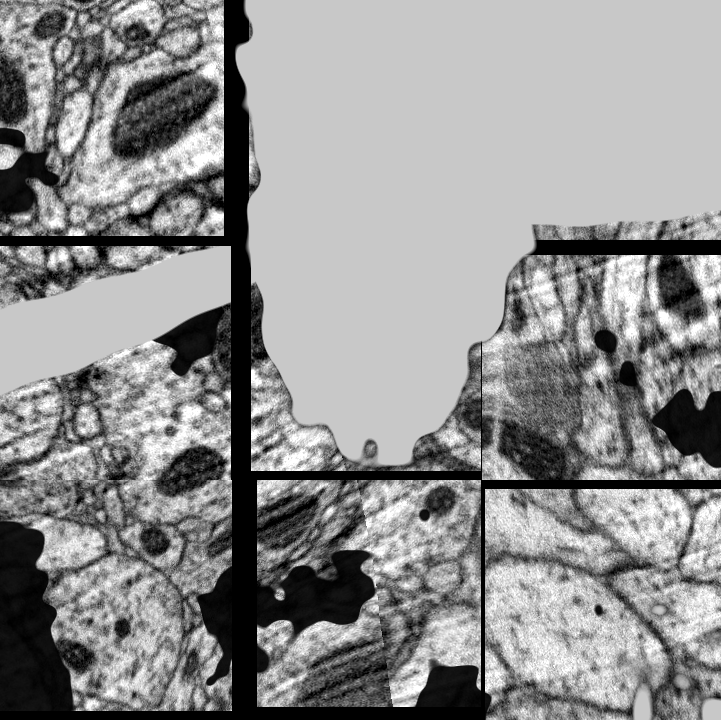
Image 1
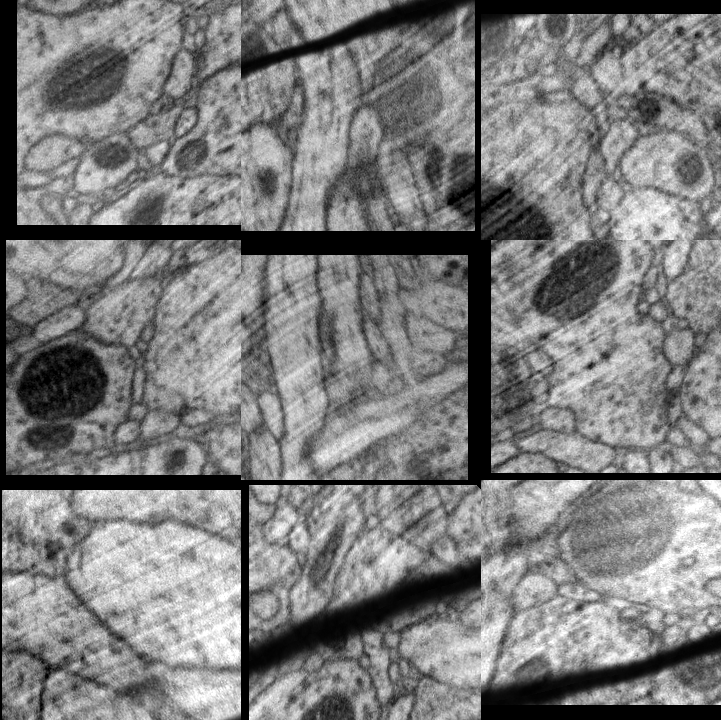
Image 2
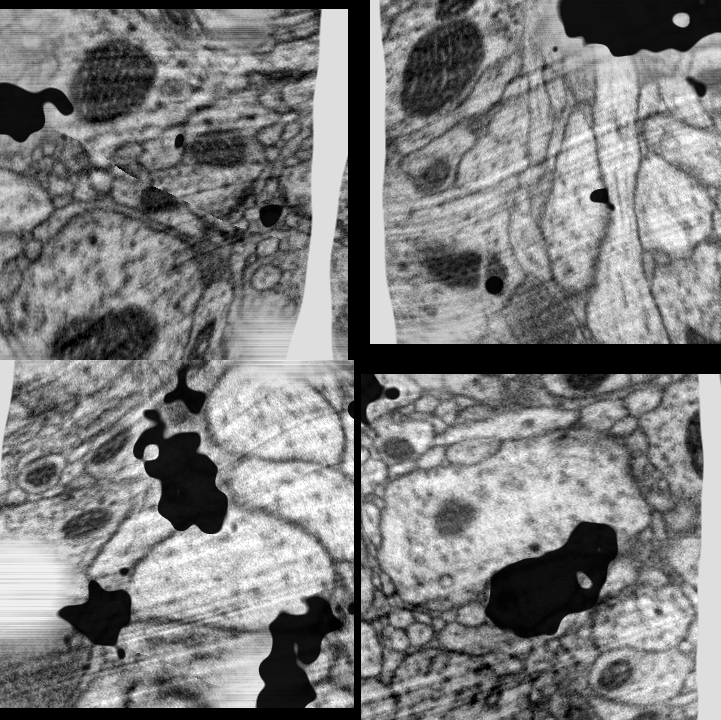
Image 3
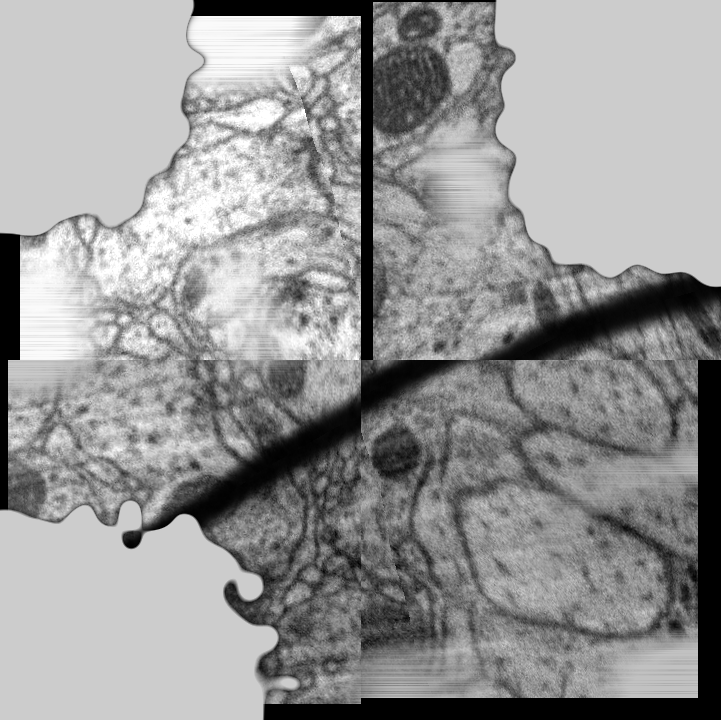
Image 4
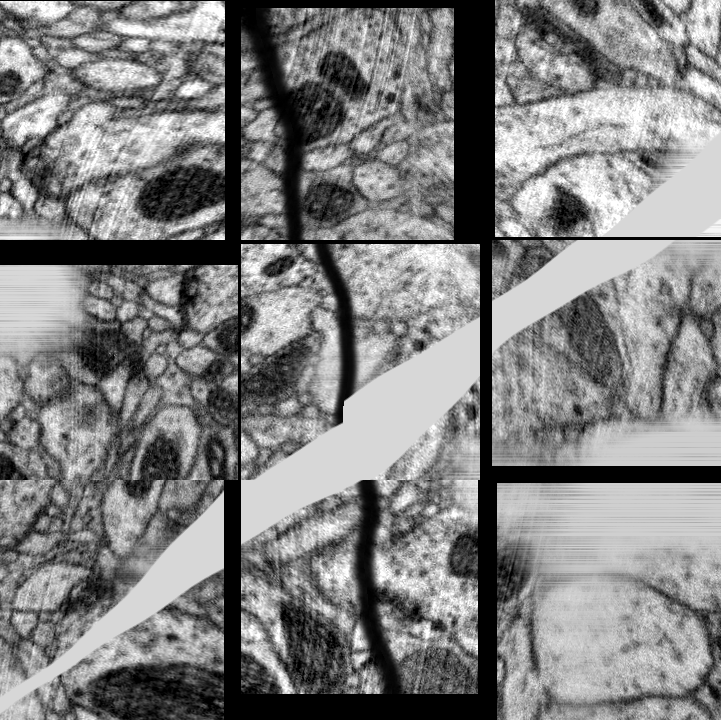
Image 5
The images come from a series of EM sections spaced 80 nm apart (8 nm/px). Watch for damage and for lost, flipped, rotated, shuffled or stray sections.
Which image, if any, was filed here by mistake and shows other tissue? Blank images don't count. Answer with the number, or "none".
none

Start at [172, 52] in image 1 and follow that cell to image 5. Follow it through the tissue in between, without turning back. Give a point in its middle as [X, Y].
[115, 74]

